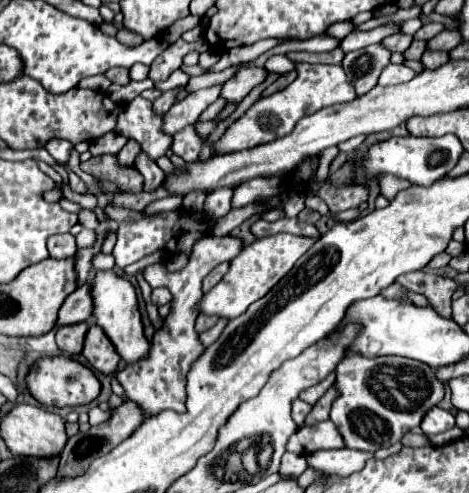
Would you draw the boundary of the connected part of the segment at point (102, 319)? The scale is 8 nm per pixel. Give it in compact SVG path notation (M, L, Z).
M98 270L92 276L90 294L92 294L92 302L94 302L94 312L92 312L94 320L106 332L106 336L112 340L120 358L128 364L144 358L150 350L150 344L144 336L144 326L142 326L142 318L138 312L138 298L136 298L134 286L126 278L118 276L114 270Z

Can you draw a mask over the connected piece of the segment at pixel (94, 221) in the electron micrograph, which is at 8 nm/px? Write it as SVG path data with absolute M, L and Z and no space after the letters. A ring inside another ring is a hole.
M83 209L78 214L78 222L81 223L84 228L92 230L95 230L100 224L100 221L96 217L96 215L92 211L87 209Z

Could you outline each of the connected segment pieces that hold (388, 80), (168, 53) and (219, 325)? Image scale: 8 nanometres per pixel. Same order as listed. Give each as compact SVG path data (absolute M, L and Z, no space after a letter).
M388 64L382 74L380 74L380 80L378 84L380 86L392 86L392 84L402 84L402 82L408 82L416 76L416 72L408 66L398 66L398 64Z
M203 39L196 42L188 43L184 40L178 40L174 44L170 44L152 64L150 64L150 72L148 78L158 82L158 80L166 80L174 70L178 70L182 66L182 58L190 52L190 50L202 53L210 49L208 43Z
M218 320L210 330L206 330L206 332L202 332L200 334L200 340L202 340L202 344L214 344L218 338L220 338L220 334L222 334L222 330L226 328L226 324L228 324L228 320Z

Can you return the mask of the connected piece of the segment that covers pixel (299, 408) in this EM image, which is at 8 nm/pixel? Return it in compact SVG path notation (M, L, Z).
M294 400L294 404L292 404L292 418L294 418L294 422L298 426L304 426L304 420L306 420L306 416L308 416L310 410L312 410L310 404L306 404L302 400Z

